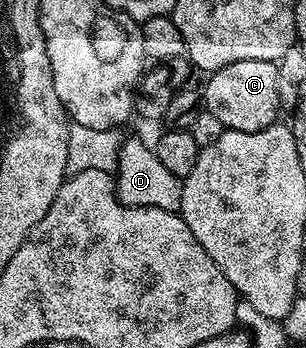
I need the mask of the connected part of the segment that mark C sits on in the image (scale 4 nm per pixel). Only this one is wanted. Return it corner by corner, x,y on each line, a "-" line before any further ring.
233,62
230,66
222,66
222,70
211,73
202,87
203,111
214,114
222,122
225,130
230,132
257,132
266,130
277,123
279,112
282,112
280,95
278,94
278,70
273,62

